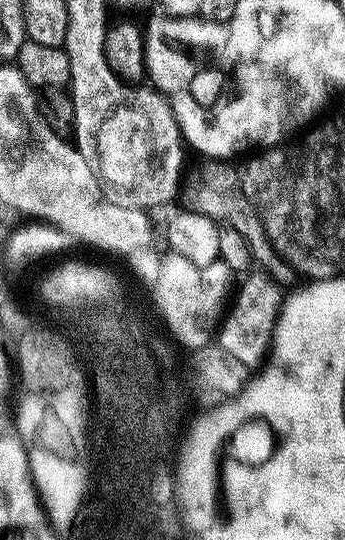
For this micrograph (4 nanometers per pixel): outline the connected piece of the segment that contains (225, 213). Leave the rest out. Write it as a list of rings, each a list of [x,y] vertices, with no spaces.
[[[208,158],[203,162],[205,163],[201,164],[188,179],[186,176],[185,182],[182,184],[182,206],[218,221],[223,227],[237,229],[237,233],[241,233],[241,237],[245,237],[245,241],[249,245],[252,260],[256,264],[260,263],[263,266],[260,268],[270,275],[276,283],[286,284],[286,279],[293,275],[293,269],[275,252],[265,229],[261,225],[261,217],[253,209],[249,197],[245,197],[242,174],[236,168],[234,171],[230,167],[232,164],[222,159]]]

